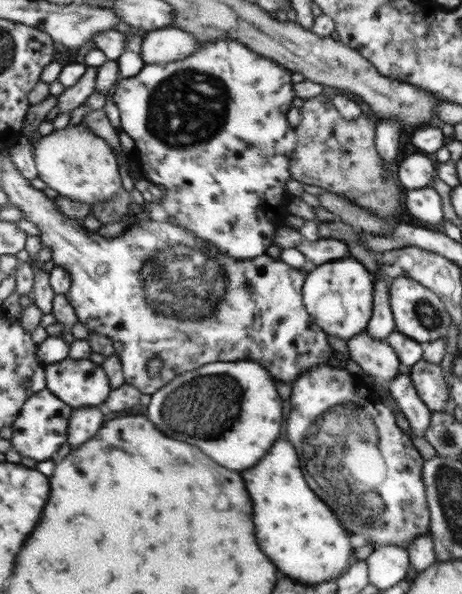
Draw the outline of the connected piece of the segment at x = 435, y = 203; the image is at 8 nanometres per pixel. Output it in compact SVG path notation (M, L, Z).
M431 187L403 190L403 212L413 221L437 225L442 221L439 194Z

